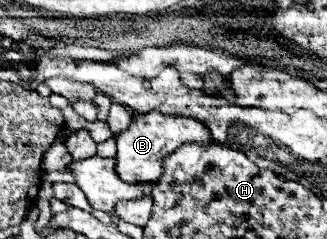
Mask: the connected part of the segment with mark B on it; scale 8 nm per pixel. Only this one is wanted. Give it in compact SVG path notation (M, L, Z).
M158 112L148 114L136 114L130 128L124 130L120 136L116 136L118 142L118 154L116 154L116 172L124 182L154 182L158 176L162 176L162 160L170 156L178 146L182 144L212 144L210 130L204 128L200 120L194 118L182 118L182 116L164 116Z

